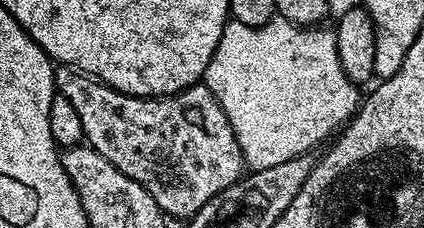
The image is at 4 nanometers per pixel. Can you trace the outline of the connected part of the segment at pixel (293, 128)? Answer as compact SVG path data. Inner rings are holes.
M273 19L273 21L266 23L262 27L246 27L246 23L238 23L233 20L229 20L228 24L224 26L222 39L210 59L208 69L204 72L202 81L218 99L222 111L226 111L226 119L236 136L240 153L244 157L245 166L249 170L255 171L257 169L265 169L266 167L278 167L278 163L286 163L286 159L294 159L295 157L311 154L313 152L312 148L315 145L322 144L324 140L327 142L355 114L362 100L361 90L342 71L342 63L338 63L338 47L336 46L335 32L331 28L322 28L295 25L283 19Z

